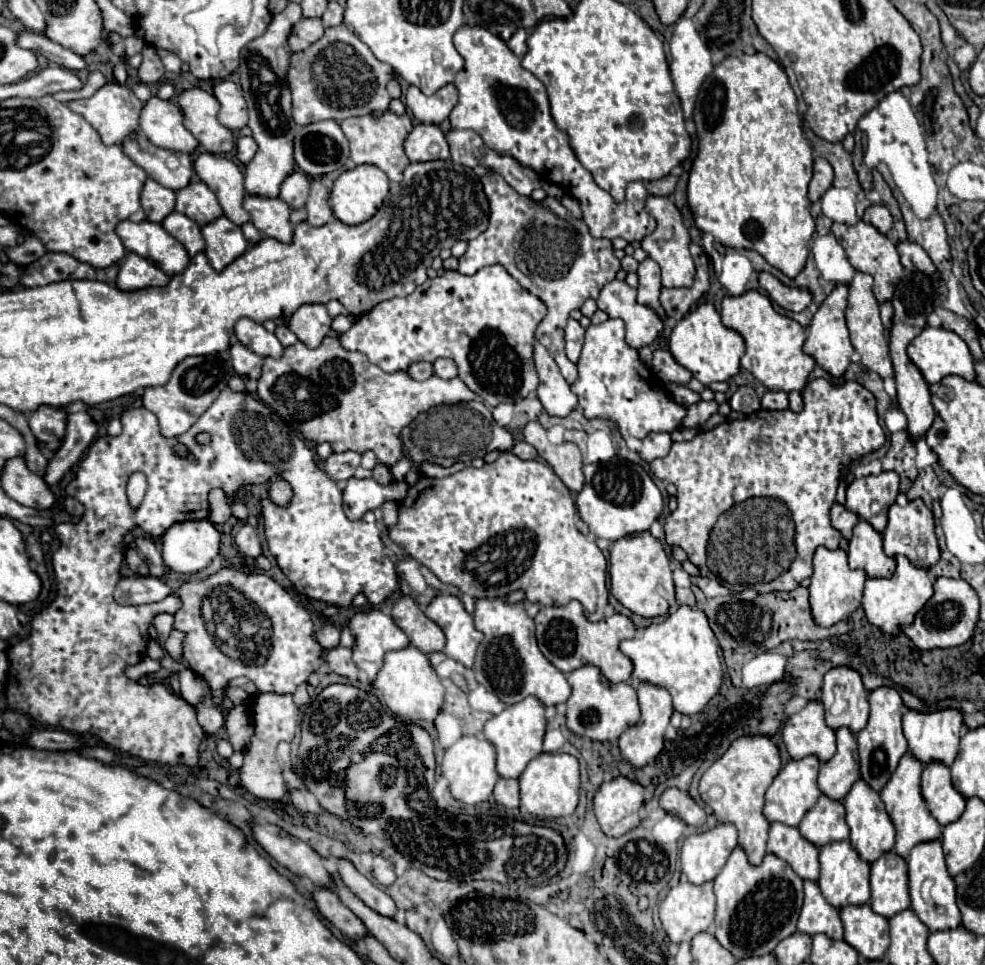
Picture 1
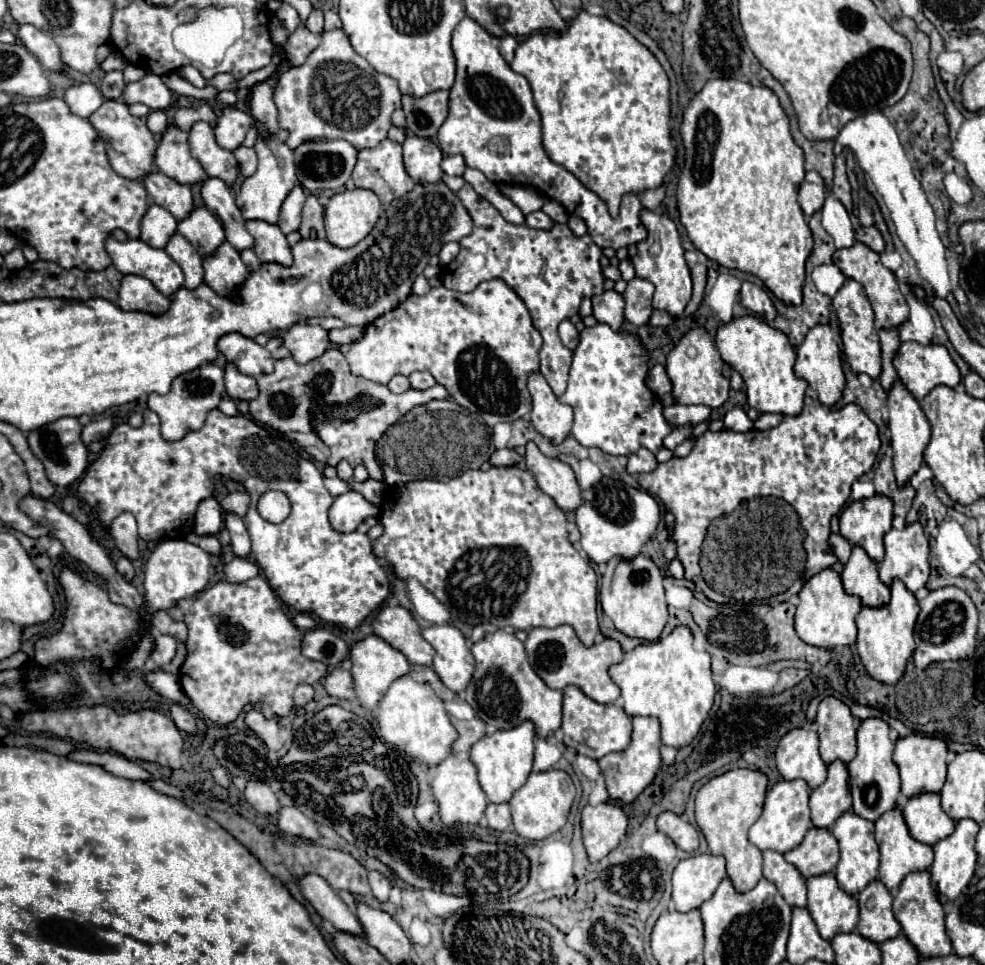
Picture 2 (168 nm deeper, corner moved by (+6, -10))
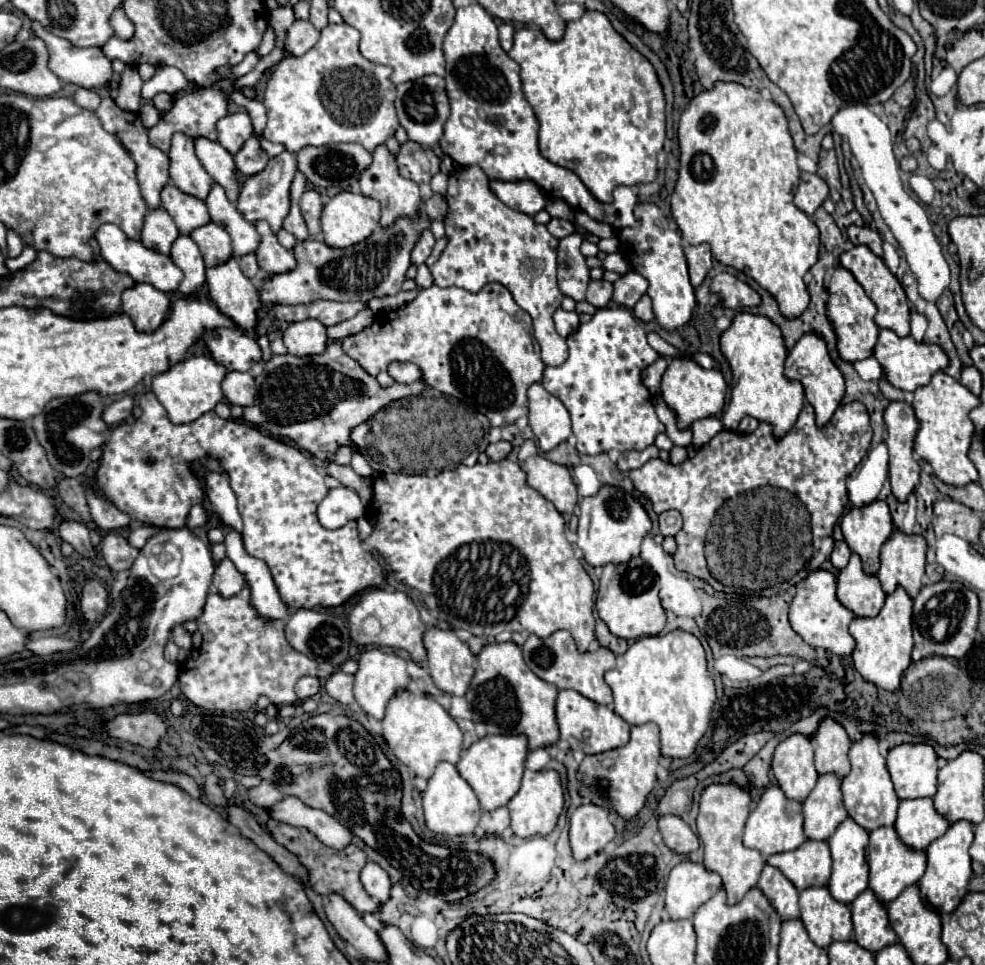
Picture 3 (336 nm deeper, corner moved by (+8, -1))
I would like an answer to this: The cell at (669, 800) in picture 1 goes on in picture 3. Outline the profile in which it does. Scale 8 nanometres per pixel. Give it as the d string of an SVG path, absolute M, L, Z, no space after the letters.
M665 815L659 819L659 831L663 835L665 845L681 855L687 855L691 851L699 849L699 839L697 835L691 831L691 827L675 815Z

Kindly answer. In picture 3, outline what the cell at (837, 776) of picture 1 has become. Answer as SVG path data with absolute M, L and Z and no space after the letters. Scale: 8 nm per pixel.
M837 775L819 777L815 789L803 803L803 831L811 841L827 841L847 819L841 803L841 779Z

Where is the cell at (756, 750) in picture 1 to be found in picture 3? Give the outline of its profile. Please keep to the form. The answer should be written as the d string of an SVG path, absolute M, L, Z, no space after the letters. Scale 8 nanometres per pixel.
M709 785L703 791L703 797L699 803L697 833L705 849L703 865L707 867L707 871L721 875L729 905L739 903L743 895L757 885L761 869L765 865L765 859L761 857L761 853L743 847L743 841L741 841L743 827L749 815L749 803L751 803L751 795L737 785Z

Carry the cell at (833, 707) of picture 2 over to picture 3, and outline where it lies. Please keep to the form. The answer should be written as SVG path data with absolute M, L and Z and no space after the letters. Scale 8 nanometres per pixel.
M825 719L819 725L819 731L813 737L815 745L815 769L819 775L835 773L837 777L845 777L849 773L849 747L851 741L845 733L845 729L833 721Z

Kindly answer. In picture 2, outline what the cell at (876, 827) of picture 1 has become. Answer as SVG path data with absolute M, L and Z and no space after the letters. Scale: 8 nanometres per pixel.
M847 810L839 816L839 820L831 828L833 836L839 842L841 848L841 860L835 868L835 876L839 886L849 892L857 894L861 892L871 880L877 878L877 868L879 868L879 844L875 840L875 824L871 820L863 820L859 814L853 810Z

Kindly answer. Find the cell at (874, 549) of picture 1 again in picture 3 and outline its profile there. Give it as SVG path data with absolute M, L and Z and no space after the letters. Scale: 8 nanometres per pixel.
M855 553L837 577L837 599L851 609L855 617L877 617L885 603L879 579L863 571L861 559Z

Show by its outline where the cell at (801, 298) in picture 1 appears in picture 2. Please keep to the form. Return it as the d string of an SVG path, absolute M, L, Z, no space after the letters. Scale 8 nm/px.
M743 282L743 286L741 286L741 304L745 308L749 308L751 312L759 314L761 318L769 320L769 322L777 318L777 310L775 310L771 298L767 296L767 292L753 282Z

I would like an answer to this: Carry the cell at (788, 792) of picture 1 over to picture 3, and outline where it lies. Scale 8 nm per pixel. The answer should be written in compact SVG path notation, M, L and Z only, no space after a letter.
M767 787L765 793L761 795L757 809L749 815L745 823L743 845L749 849L757 849L763 857L769 857L773 853L795 851L803 843L805 843L805 835L803 835L803 823L801 823L801 803L785 799L779 787Z

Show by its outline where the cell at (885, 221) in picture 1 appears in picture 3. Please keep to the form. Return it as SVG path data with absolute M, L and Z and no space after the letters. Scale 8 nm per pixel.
M849 227L847 237L853 245L867 245L875 255L883 257L883 249L881 249L883 241L875 229L871 229L871 227Z

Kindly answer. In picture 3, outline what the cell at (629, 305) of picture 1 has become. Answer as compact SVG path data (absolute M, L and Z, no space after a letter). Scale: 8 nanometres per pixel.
M589 281L589 289L587 289L587 301L591 305L595 305L597 309L603 309L611 303L611 295L613 295L613 285L609 281Z

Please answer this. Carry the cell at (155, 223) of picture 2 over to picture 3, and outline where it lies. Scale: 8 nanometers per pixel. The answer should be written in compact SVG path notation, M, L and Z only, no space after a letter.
M159 207L157 211L151 211L145 217L143 235L141 235L141 243L145 243L145 247L153 251L161 251L163 255L169 255L171 245L175 243L177 237L179 237L179 231L165 209Z

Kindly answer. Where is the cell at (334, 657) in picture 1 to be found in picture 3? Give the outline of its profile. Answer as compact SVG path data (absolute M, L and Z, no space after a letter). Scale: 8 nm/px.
M337 669L327 679L325 691L329 693L329 697L333 697L335 701L339 701L341 705L353 703L353 675L347 675L341 669Z

